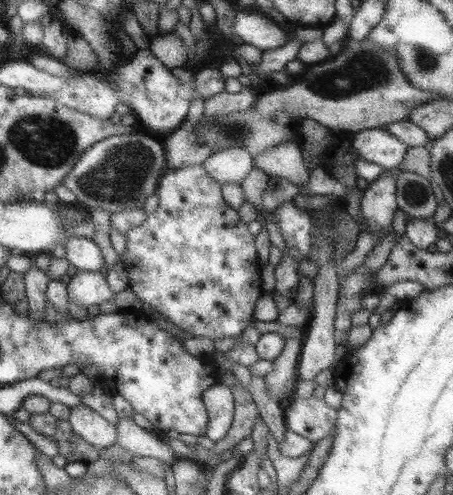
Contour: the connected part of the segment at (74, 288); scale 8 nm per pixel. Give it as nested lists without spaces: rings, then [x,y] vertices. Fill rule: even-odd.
[[[80,271],[71,277],[67,284],[69,300],[73,300],[82,308],[90,308],[114,300],[116,293],[110,289],[106,282],[106,278],[102,276],[100,271]]]

